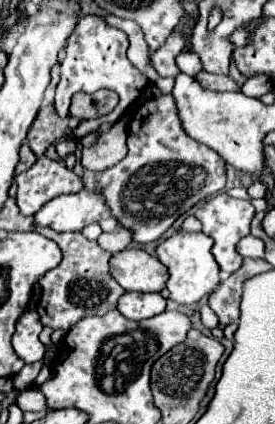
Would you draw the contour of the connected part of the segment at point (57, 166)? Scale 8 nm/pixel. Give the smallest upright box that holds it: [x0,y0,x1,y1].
[16,158,82,216]

